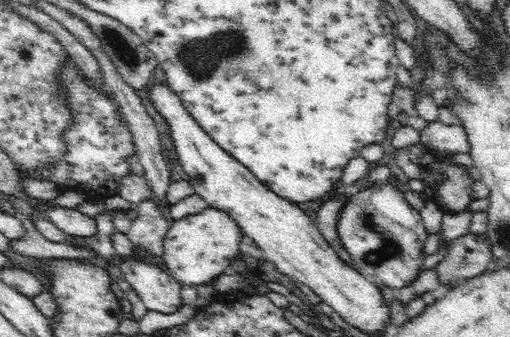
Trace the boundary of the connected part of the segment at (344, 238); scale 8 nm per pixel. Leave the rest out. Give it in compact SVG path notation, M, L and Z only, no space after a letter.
M375 186L371 190L363 190L359 194L355 194L347 208L343 208L343 212L339 214L337 220L337 231L339 231L339 239L345 247L345 251L351 255L351 265L357 270L361 270L361 274L365 274L369 281L378 286L389 286L389 288L405 288L411 282L417 280L417 276L426 270L423 267L422 258L425 258L423 246L425 240L430 234L427 233L419 211L413 209L407 202L402 192L393 186Z

